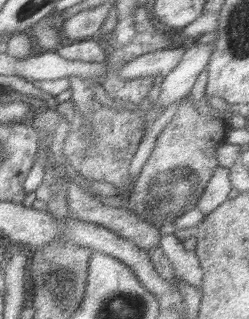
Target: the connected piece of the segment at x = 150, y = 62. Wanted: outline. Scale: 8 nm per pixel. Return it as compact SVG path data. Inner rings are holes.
M157 48L155 52L139 56L135 62L127 64L119 74L125 80L131 80L131 78L149 80L155 76L165 78L173 68L177 68L177 64L185 52L187 52L185 48L163 48L163 50Z

